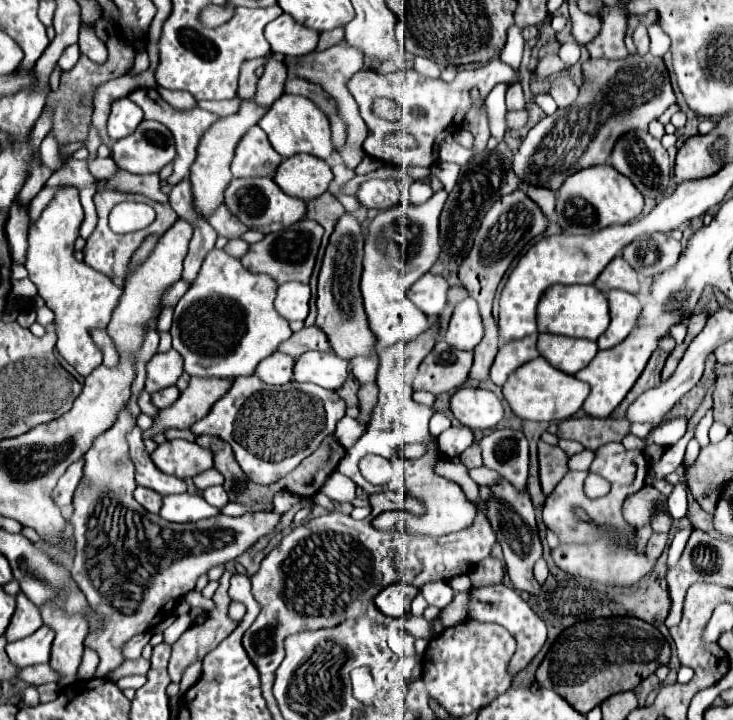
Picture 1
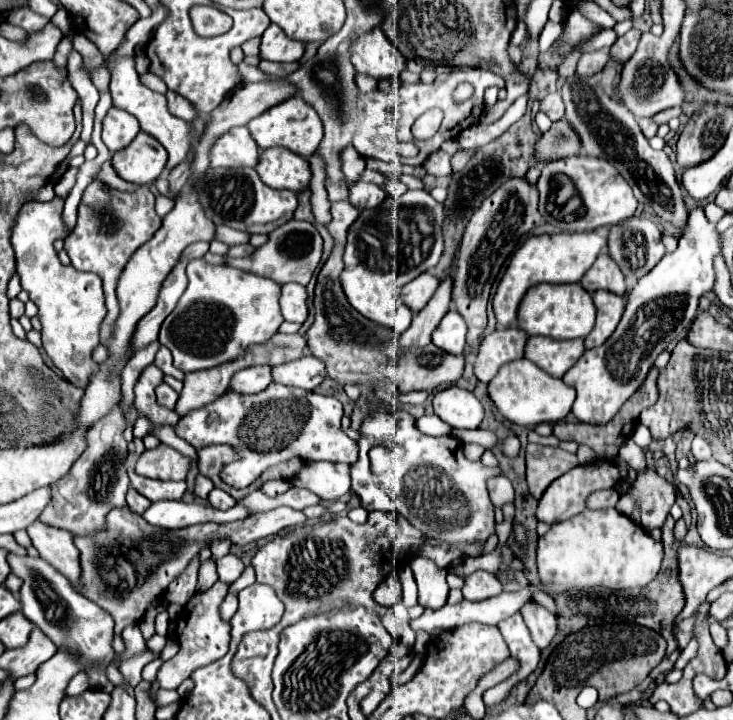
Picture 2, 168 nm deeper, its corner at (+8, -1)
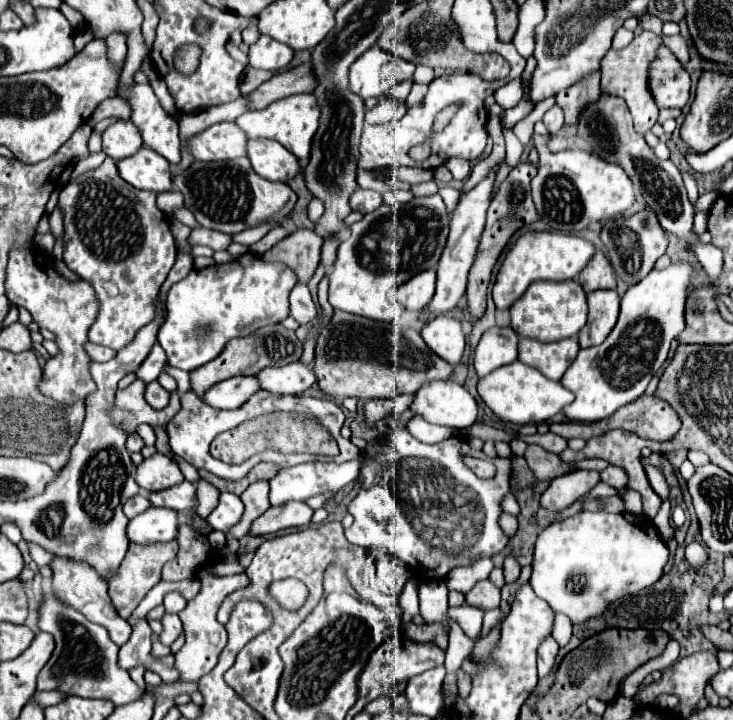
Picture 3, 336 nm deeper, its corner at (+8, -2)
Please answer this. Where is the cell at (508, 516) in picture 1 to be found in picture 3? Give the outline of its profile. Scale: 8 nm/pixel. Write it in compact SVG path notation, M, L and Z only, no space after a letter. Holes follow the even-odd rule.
M548 638L540 648L538 648L538 674L540 678L546 678L552 668L554 668L554 660L558 654L558 644L554 638Z

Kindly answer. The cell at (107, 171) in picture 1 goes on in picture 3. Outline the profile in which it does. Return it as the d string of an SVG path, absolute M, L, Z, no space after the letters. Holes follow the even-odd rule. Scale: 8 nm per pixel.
M56 208L52 214L50 214L50 232L54 234L56 240L60 240L64 236L64 226L62 226L62 214L60 210Z

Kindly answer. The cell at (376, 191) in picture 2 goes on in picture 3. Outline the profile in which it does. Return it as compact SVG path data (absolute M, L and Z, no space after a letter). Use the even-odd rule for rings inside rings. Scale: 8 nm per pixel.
M358 188L352 198L350 198L350 208L360 212L360 214L368 214L368 212L374 212L378 206L382 204L382 196L378 192L372 192L372 190L362 190Z

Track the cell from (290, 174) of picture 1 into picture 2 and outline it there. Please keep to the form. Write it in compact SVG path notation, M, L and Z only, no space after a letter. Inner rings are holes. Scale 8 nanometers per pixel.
M282 147L262 151L256 171L268 187L290 189L294 193L304 191L312 179L310 163Z

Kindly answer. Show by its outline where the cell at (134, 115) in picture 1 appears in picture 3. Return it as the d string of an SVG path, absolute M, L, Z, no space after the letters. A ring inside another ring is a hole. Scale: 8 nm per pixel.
M118 120L102 134L102 150L116 162L136 154L138 148L142 148L142 138L132 122Z

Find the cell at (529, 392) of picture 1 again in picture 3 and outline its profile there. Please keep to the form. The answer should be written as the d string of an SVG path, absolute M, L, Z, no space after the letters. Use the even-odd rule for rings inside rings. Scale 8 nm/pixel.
M520 360L500 366L488 376L478 380L478 394L484 400L484 404L504 422L514 422L514 424L530 424L530 422L546 422L566 404L574 400L574 394L566 390L560 382L554 382L540 374L536 368L522 364Z

